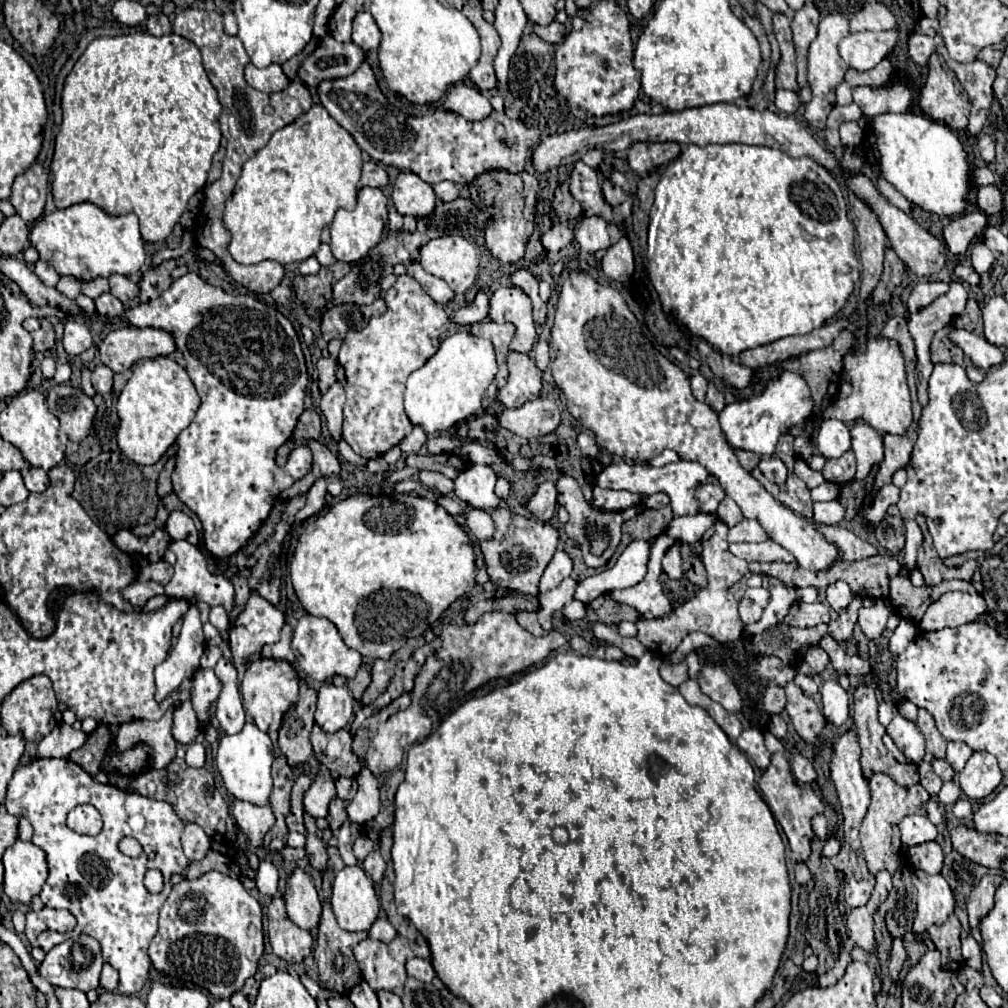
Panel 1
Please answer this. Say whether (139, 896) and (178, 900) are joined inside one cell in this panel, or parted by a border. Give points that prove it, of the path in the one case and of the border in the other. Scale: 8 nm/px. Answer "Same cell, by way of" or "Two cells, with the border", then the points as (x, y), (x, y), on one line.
Two cells, with the border (152, 966), (148, 956), (148, 948), (158, 931), (160, 908), (168, 899), (173, 887)

